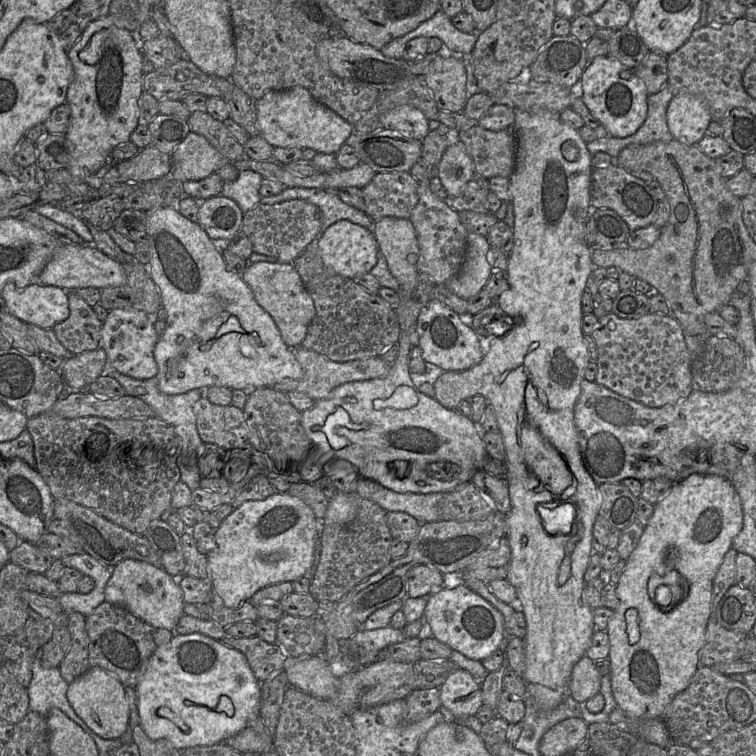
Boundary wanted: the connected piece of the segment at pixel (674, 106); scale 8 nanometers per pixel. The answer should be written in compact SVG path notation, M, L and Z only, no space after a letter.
M674 95L667 108L667 124L674 139L687 144L697 143L707 134L712 121L707 104L698 96Z

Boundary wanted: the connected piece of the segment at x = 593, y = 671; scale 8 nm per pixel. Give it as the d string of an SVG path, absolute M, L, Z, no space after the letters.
M583 656L573 667L569 693L578 702L586 702L600 692L601 675L598 672L594 660Z

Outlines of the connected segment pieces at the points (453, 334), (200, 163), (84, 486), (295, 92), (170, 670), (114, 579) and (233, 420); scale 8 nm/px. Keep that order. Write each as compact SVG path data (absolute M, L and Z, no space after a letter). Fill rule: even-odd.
M431 299L421 310L416 331L424 361L440 367L443 371L465 371L484 358L477 333L470 326L468 317L458 315L436 299Z
M190 131L172 155L170 175L180 181L198 181L230 163L200 134Z
M46 411L28 418L26 428L31 434L34 444L35 460L37 463L36 470L48 485L54 499L67 499L90 508L114 524L138 535L143 536L150 523L156 519L160 519L162 513L171 507L174 488L184 478L183 445L174 430L156 416L147 419L109 419L98 416L68 419L60 417L51 411Z
M304 87L271 90L256 100L257 125L261 137L273 147L310 148L317 153L336 154L353 131L353 126L319 103Z
M200 633L175 634L169 643L157 648L135 691L140 725L146 735L153 740L167 740L179 750L225 743L228 738L250 726L251 720L260 715L261 683L254 676L245 655ZM222 695L229 697L233 703L232 716L214 710Z
M125 559L115 565L104 593L106 602L125 608L151 626L165 628L173 633L180 617L184 614L183 591L177 579L163 568L140 560Z
M206 395L194 405L196 427L204 444L224 450L247 443L247 425L243 410L233 406L211 403Z

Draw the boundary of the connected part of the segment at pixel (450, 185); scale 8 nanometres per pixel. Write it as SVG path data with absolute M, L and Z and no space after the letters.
M461 141L445 150L438 166L438 177L448 197L459 195L475 174L474 162Z

